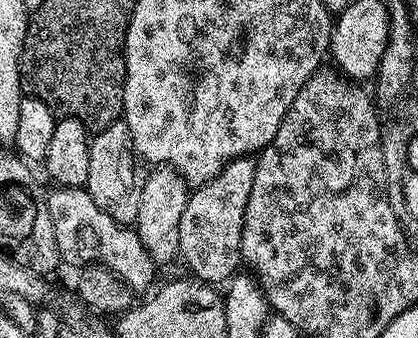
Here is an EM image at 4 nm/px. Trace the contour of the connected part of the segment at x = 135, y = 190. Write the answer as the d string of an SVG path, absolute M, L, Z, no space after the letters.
M123 119L108 125L105 129L99 130L90 141L90 175L88 176L87 191L120 225L131 226L138 215L138 203L142 200L142 173L136 170L138 158L136 149L132 146L130 131Z

